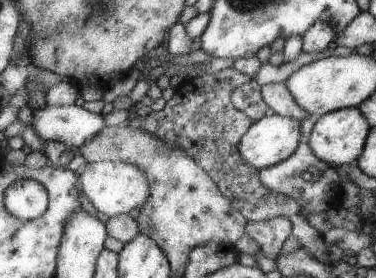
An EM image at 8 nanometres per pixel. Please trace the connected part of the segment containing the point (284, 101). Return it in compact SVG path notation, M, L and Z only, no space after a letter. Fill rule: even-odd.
M269 83L262 86L262 93L270 110L286 117L299 119L309 118L309 112L299 106L285 83Z

